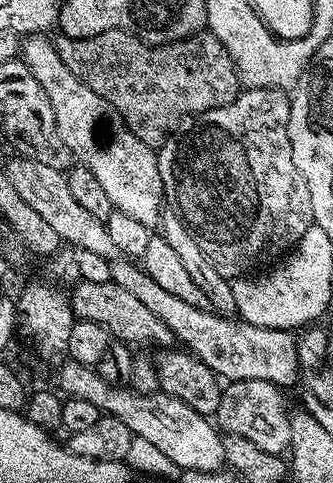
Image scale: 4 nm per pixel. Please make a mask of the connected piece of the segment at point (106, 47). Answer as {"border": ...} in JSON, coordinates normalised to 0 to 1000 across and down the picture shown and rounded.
{"border":[[[324,62],[270,79],[183,75],[168,89],[177,124],[198,141],[273,190],[297,190],[372,248],[375,263],[462,306],[489,292],[483,269],[529,271],[565,236],[589,240],[694,215],[730,178],[700,118],[634,66],[486,95],[423,87],[384,62]]]}

